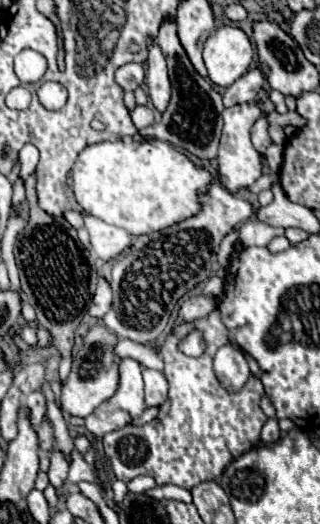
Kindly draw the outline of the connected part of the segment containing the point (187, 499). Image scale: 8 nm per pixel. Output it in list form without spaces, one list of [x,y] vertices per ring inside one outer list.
[[[160,485],[158,489],[148,491],[148,497],[154,497],[158,501],[164,499],[176,499],[176,501],[184,501],[184,503],[192,503],[192,495],[188,489],[182,489],[178,485]]]

